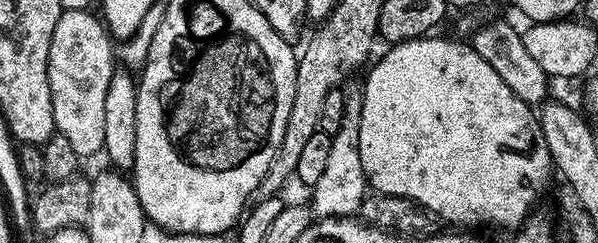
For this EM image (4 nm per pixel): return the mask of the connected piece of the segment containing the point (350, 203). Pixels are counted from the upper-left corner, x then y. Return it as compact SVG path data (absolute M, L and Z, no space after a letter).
M346 96L342 126L332 138L330 156L319 183L311 186L311 208L318 218L354 216L364 201L369 184L359 156L359 127L362 126L362 96Z

